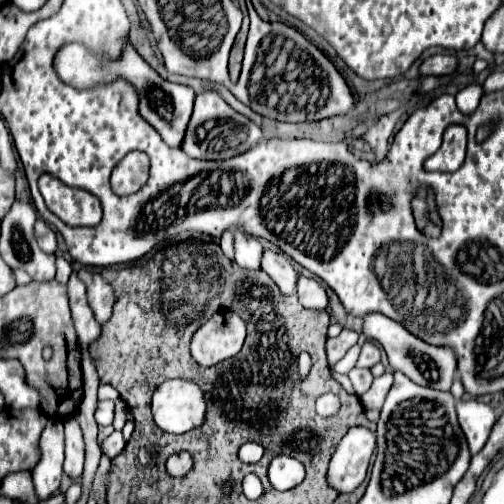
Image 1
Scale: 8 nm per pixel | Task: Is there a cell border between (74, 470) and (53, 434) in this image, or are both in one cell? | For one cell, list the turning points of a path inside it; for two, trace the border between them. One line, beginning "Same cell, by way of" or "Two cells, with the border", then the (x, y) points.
Two cells, with the border (63, 421), (65, 435), (65, 459), (63, 464), (64, 473)

